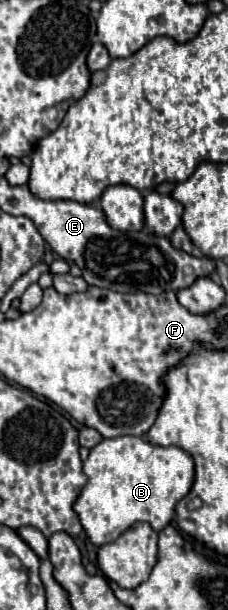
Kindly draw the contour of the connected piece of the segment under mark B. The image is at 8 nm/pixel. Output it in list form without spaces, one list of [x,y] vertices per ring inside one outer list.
[[[134,435],[102,439],[90,449],[82,471],[88,481],[74,501],[74,511],[88,539],[98,547],[112,543],[138,521],[146,521],[152,529],[162,531],[172,521],[176,503],[190,491],[194,481],[194,461],[186,451],[158,447]]]

